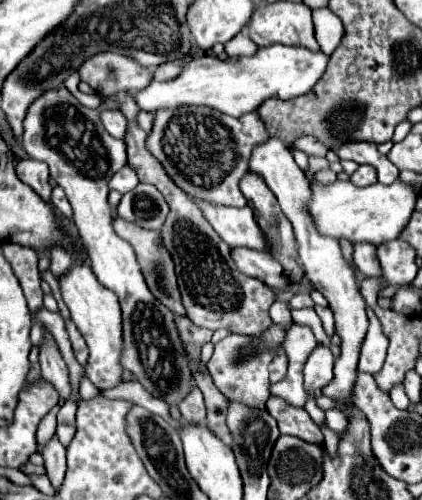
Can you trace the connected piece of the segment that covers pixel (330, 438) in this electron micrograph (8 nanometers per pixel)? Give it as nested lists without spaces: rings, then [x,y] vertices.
[[[322,426],[321,431],[324,435],[324,448],[330,455],[336,455],[336,449],[338,445],[338,436],[329,427]]]

